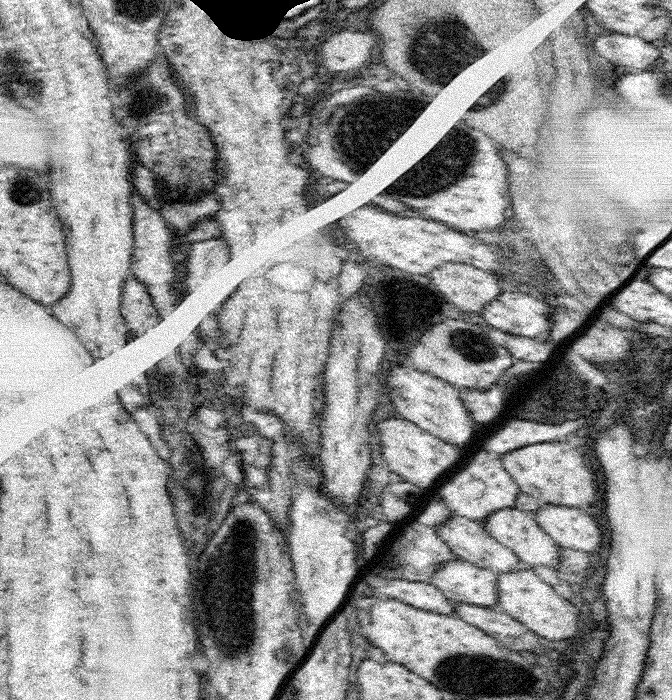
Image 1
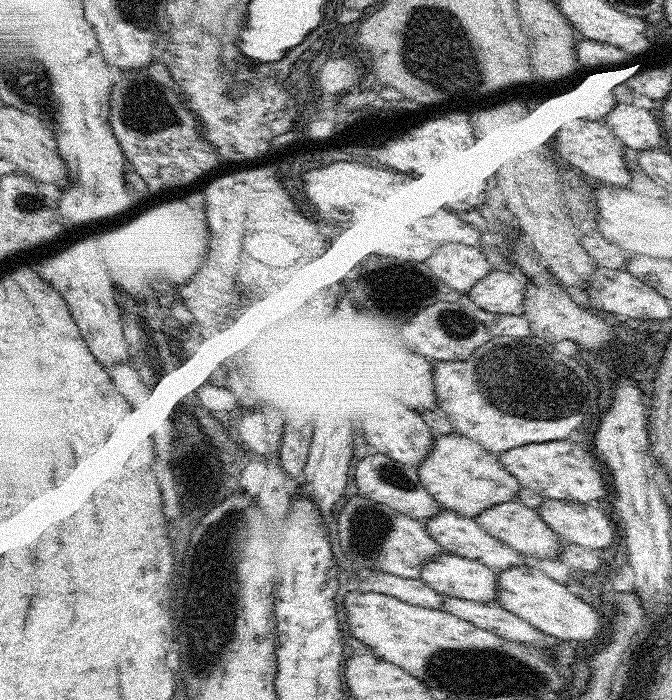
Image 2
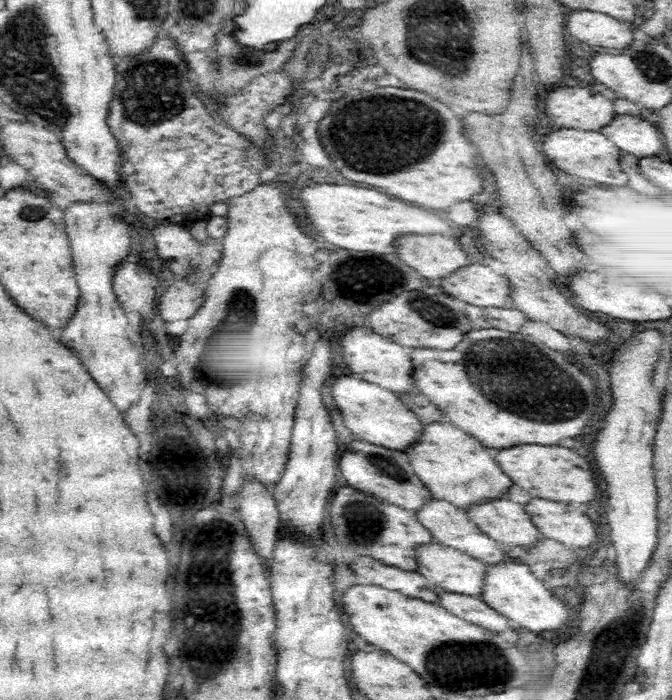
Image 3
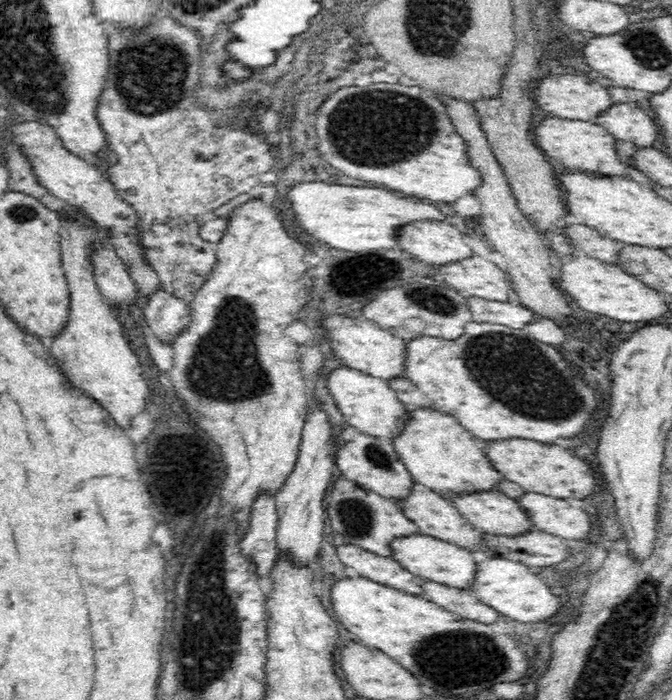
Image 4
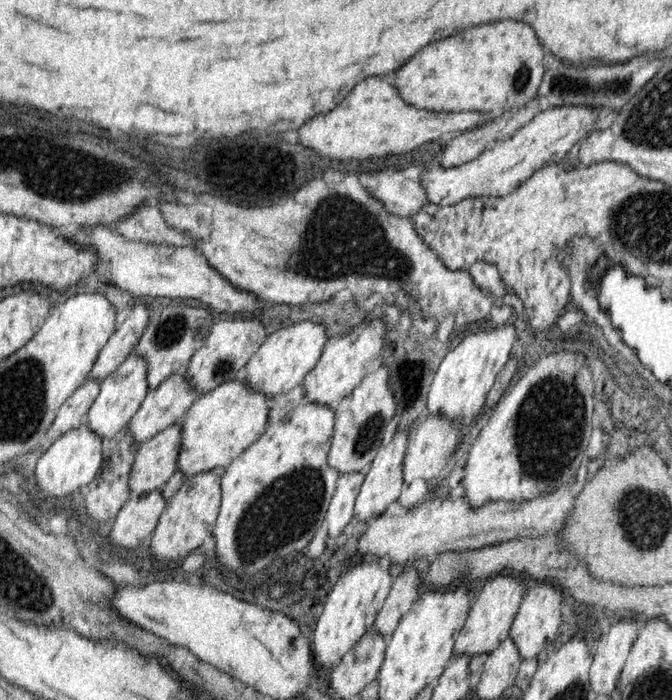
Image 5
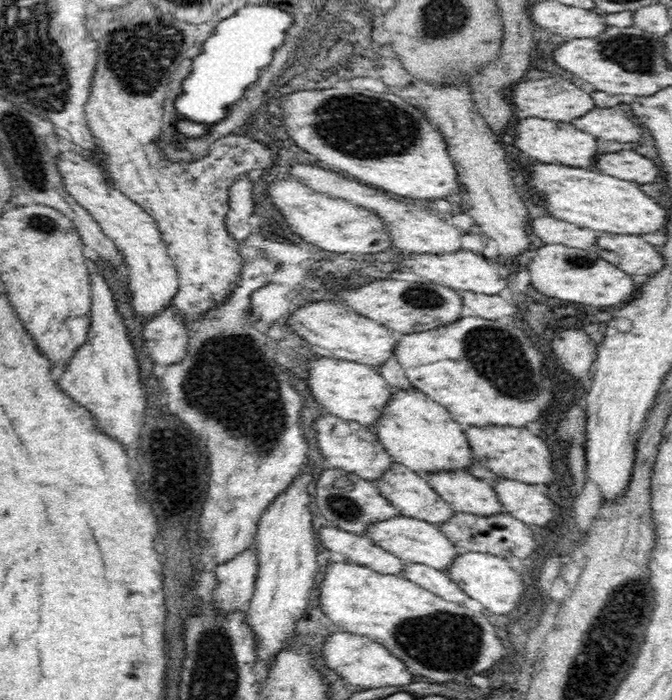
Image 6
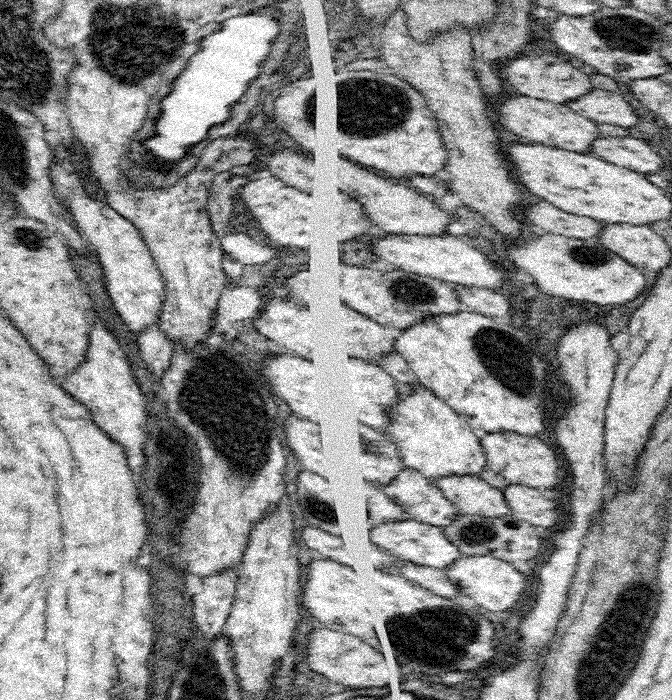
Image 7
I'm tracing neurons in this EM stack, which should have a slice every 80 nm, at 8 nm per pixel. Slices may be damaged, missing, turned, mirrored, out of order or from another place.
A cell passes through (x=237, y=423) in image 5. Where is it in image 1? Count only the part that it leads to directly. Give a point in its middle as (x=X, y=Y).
(x=476, y=485)

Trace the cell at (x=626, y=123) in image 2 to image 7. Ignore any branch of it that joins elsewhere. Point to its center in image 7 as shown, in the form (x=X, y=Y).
(x=613, y=109)

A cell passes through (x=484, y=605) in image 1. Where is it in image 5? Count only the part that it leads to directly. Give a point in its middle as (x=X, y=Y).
(x=117, y=397)

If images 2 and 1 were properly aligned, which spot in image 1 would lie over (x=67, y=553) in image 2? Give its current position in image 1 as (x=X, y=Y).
(x=82, y=559)

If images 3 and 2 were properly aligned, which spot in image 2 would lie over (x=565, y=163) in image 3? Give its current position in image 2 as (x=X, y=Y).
(x=562, y=153)

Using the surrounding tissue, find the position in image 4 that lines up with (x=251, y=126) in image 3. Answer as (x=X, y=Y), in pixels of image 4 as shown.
(x=254, y=124)

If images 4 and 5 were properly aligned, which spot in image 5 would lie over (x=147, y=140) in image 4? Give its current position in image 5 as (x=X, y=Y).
(x=575, y=211)

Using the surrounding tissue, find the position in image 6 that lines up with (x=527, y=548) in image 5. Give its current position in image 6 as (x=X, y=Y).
(x=496, y=129)

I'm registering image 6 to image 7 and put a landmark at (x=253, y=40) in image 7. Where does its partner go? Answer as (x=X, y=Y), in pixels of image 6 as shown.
(x=252, y=43)

